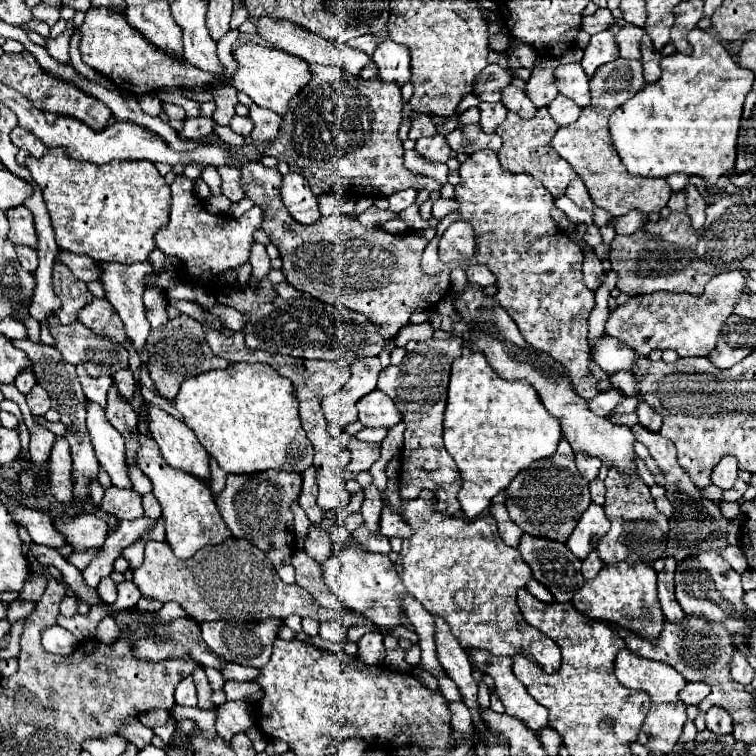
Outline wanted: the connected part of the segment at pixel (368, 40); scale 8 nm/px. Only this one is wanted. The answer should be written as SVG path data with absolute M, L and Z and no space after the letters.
M363 35L347 42L347 46L359 51L364 51L372 56L378 46L379 37L375 35Z

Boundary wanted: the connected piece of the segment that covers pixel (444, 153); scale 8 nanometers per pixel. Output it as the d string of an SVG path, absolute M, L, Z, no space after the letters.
M436 133L432 137L420 137L416 141L416 151L430 161L442 161L442 163L446 163L452 153L446 137L440 133Z

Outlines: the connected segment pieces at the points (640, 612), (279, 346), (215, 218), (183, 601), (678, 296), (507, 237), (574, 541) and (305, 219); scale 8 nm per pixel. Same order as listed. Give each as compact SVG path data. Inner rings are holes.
M614 563L604 565L598 577L586 581L578 593L572 597L574 607L590 619L610 621L648 641L656 641L664 629L664 613L658 599L658 585L656 585L656 571L644 563L630 565L630 563Z
M270 269L256 293L250 287L230 287L218 293L218 303L250 313L250 321L246 323L246 345L250 349L264 349L302 359L340 359L352 365L366 357L378 357L388 345L388 339L378 333L378 325L374 325L364 313L304 295L294 297L294 301L280 299L278 293L274 293L274 285L280 285L282 281L286 281L284 273Z
M176 175L172 189L172 209L170 221L156 233L156 245L168 257L178 257L184 263L182 277L186 281L194 281L200 285L210 285L220 273L234 269L248 261L250 249L254 243L254 233L260 229L264 221L264 209L254 205L240 219L230 219L228 215L212 215L208 213L194 195L194 181L184 175Z
M228 537L226 541L214 545L214 547L204 547L200 549L194 557L190 559L178 559L174 557L170 545L166 545L166 541L148 541L144 547L144 561L138 569L134 569L134 583L140 587L142 595L158 599L162 603L166 601L176 601L190 619L194 619L196 623L204 623L204 621L266 621L266 619L286 619L288 615L298 615L298 617L310 617L316 621L342 621L346 627L356 627L356 625L364 625L368 623L366 617L362 617L362 613L354 613L352 609L344 609L344 611L334 611L334 609L324 609L320 605L316 605L316 599L300 585L286 585L274 565L270 563L270 559L266 557L266 553L262 553L258 547L254 547L250 541L246 539L236 539L236 537Z
M730 271L714 277L714 281L706 285L702 295L658 291L630 297L628 303L620 305L616 311L610 313L606 333L630 345L640 355L648 355L654 349L672 349L678 353L678 357L708 355L710 351L714 351L722 325L734 313L734 307L742 297L744 283L746 279L740 271Z
M478 151L468 157L468 161L462 163L460 167L460 183L454 189L454 199L458 201L460 209L446 215L438 227L436 227L436 237L428 243L422 255L422 271L426 275L438 275L446 265L440 263L438 259L438 241L442 233L448 229L450 223L454 221L468 221L478 233L478 253L472 261L466 265L486 265L490 267L492 275L496 277L496 295L494 299L508 311L508 315L518 323L518 329L522 337L538 351L544 351L552 355L556 361L562 363L566 373L570 373L574 387L578 389L578 395L584 399L594 399L598 395L598 381L588 369L590 361L590 347L586 341L588 325L586 317L594 307L594 293L584 285L582 281L582 261L584 255L564 231L558 233L556 223L550 217L550 211L554 207L554 197L538 183L534 177L524 175L524 173L510 173L502 169L502 163L498 159L498 153L494 151Z
M590 503L590 507L582 513L570 539L566 541L566 545L578 559L584 559L590 551L594 551L596 543L608 529L610 529L610 521L606 519L604 509L600 505Z
M288 173L282 181L282 201L288 213L302 225L314 225L320 219L318 197L310 191L308 181L300 173Z

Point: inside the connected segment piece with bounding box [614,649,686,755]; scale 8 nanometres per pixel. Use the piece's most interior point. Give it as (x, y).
(664, 724)

